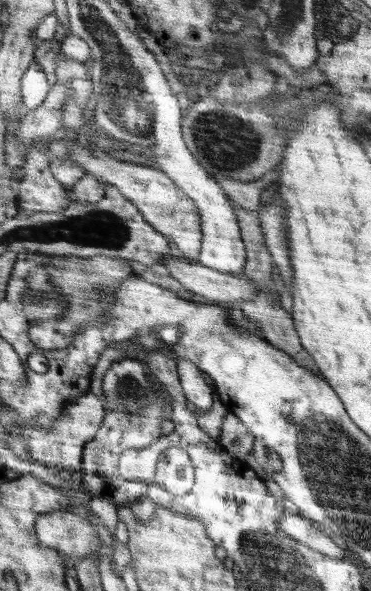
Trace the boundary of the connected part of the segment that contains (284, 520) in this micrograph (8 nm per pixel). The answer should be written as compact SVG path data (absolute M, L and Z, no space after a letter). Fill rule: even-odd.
M299 513L279 517L277 526L295 541L300 541L309 548L317 549L329 557L343 559L349 556L346 550L334 543L333 538L329 538L321 530L317 530L321 526L313 526L311 520L303 518Z

